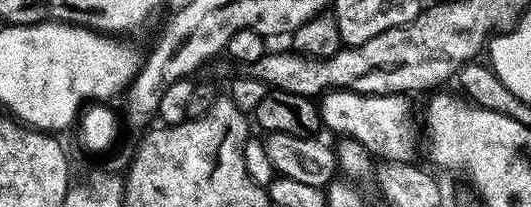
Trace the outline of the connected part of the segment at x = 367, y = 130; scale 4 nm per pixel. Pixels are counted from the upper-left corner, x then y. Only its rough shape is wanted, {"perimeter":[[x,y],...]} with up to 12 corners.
{"perimeter":[[328,89],[324,129],[407,160],[408,100]]}

